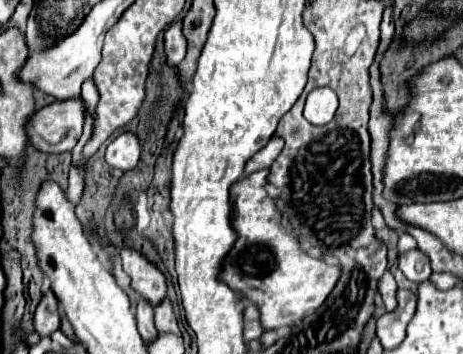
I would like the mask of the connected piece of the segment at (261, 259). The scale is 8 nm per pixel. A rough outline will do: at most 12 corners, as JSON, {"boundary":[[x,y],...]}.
{"boundary":[[269,170],[231,188],[221,278],[273,330],[315,312],[339,266],[281,226]]}

